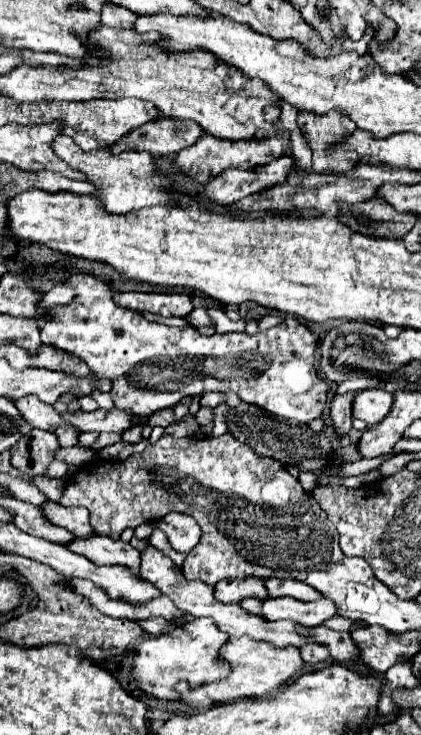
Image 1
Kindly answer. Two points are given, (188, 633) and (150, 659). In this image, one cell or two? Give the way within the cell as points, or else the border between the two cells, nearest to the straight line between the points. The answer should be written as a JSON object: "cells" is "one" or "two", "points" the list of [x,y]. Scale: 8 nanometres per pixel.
{"cells":"one","points":[[174,654]]}

